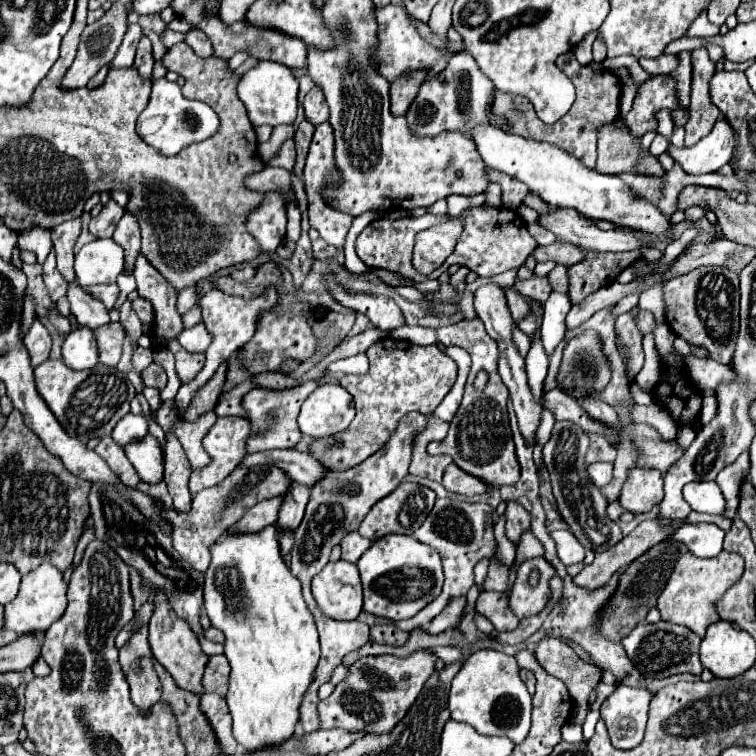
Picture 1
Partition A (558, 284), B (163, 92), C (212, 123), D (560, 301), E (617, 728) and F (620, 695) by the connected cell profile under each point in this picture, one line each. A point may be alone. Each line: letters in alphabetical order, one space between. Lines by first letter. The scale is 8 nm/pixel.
A
B C
D
E F

